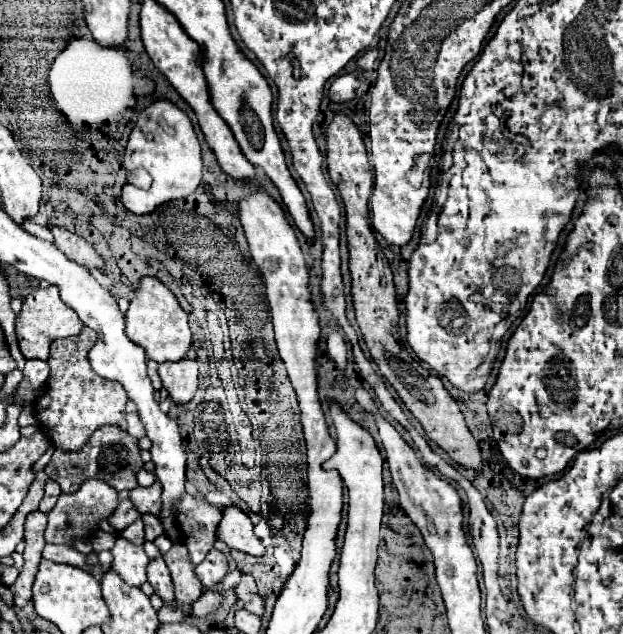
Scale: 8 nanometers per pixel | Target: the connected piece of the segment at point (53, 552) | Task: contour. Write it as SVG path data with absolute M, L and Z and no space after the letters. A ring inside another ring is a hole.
M47 544L43 548L43 558L47 560L53 560L53 562L63 562L63 564L71 564L71 566L77 566L77 568L83 568L89 572L89 566L85 564L87 556L69 548L69 546L57 546L57 544Z

